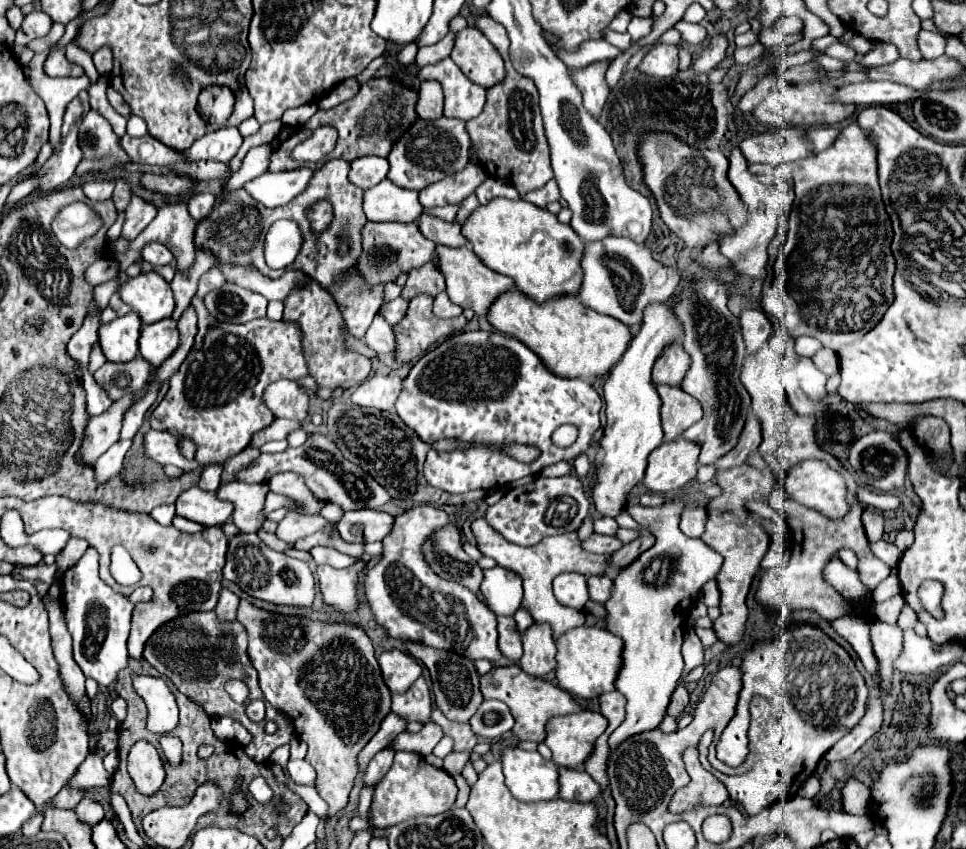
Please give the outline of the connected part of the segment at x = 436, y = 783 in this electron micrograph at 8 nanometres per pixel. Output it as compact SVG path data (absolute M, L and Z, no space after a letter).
M397 752L391 770L377 784L371 816L375 828L389 828L393 824L401 824L413 816L433 816L447 812L457 798L455 780L439 768L427 764L421 754L415 752Z

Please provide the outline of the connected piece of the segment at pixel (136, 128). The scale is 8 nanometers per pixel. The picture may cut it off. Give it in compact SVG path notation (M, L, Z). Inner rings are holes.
M133 116L129 122L127 122L127 134L129 136L145 136L147 134L147 124L141 120L141 118L137 118L137 116Z

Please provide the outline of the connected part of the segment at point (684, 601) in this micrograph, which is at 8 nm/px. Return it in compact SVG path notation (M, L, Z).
M635 502L625 504L625 512L629 512L637 524L655 532L657 542L633 560L629 568L621 568L613 580L611 598L603 604L607 610L607 630L625 642L623 668L615 686L627 698L627 716L609 736L609 748L661 724L669 698L683 676L681 644L687 614L693 602L697 602L701 586L717 576L723 562L703 540L693 540L679 530L683 508L685 504L681 502L661 504L657 508L645 508Z

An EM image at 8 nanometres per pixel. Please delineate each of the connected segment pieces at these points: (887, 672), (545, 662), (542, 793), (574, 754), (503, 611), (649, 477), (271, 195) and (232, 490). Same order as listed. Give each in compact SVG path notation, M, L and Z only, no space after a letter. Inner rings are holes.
M875 620L871 624L871 642L873 642L875 656L879 660L881 688L889 692L891 676L893 676L893 662L901 654L901 628Z
M533 624L523 634L523 656L519 666L529 676L547 676L557 668L555 642L551 638L551 628L547 624Z
M507 748L501 752L505 784L517 800L545 802L559 796L559 766L553 760L545 760L539 752L525 752L519 748Z
M583 710L569 716L555 716L547 724L545 744L561 768L581 768L593 752L595 740L605 732L603 714Z
M501 566L483 570L481 592L489 610L493 610L497 616L513 616L523 598L521 578Z
M681 436L671 442L663 442L649 454L643 484L659 494L683 488L697 474L697 456L697 444Z
M297 168L275 174L265 172L259 178L247 182L245 190L263 206L275 208L275 206L285 206L297 194L301 194L309 186L311 178L313 178L313 170L309 168Z
M229 482L217 488L217 496L221 500L229 500L235 506L233 522L239 530L257 530L259 522L265 520L261 514L263 500L267 494L267 484L245 484L245 482Z

